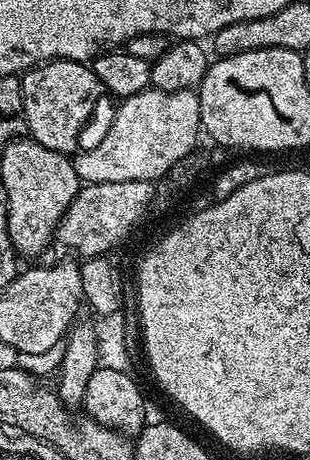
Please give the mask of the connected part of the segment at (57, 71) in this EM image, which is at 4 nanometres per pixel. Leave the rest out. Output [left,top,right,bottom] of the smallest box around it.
[21,58,94,156]

